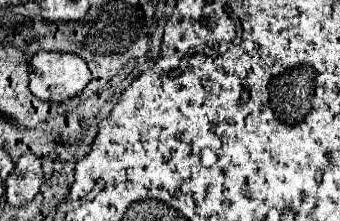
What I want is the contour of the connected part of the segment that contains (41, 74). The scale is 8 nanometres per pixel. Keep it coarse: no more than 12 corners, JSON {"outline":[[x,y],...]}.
{"outline":[[37,51],[31,93],[63,103],[91,81],[75,53]]}

